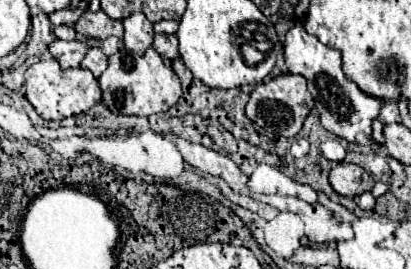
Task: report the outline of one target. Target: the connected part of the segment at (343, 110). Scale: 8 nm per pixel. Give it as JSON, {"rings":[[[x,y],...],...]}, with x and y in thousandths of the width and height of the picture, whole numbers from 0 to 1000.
{"rings":[[[723,78],[723,93],[703,108],[693,138],[693,234],[703,271],[727,271],[752,301],[752,338],[762,346],[781,472],[849,532],[869,532],[864,509],[873,494],[903,509],[903,465],[922,435],[937,375],[878,338],[859,301],[849,301],[830,257],[830,197],[786,167],[771,138],[757,138],[737,108],[732,78]]]}

